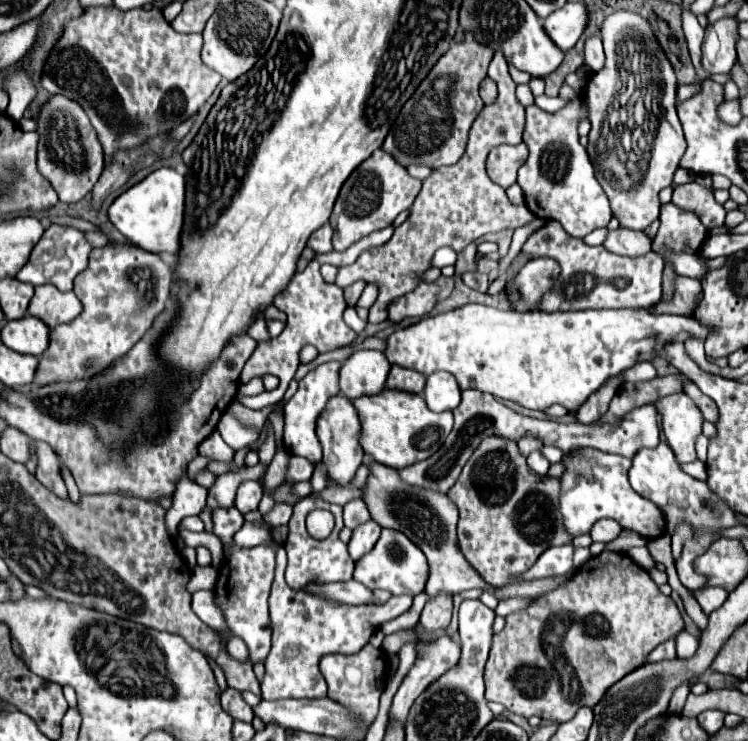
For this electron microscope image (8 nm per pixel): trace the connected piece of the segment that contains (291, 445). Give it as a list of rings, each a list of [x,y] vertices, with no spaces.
[[[324,362],[310,370],[298,386],[298,392],[286,402],[284,410],[284,446],[288,448],[290,454],[302,456],[308,460],[322,460],[322,446],[316,436],[316,418],[324,410],[326,402],[338,394],[338,370],[340,362]]]

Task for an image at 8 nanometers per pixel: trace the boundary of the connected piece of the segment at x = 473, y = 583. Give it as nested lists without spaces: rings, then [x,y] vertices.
[[[368,460],[368,468],[370,468],[370,476],[366,480],[366,486],[362,488],[362,500],[366,502],[368,512],[374,522],[378,522],[382,528],[400,530],[426,554],[428,564],[430,564],[430,578],[426,582],[426,592],[430,598],[434,598],[434,594],[440,590],[448,594],[456,594],[468,588],[478,588],[494,596],[540,596],[542,594],[538,580],[514,582],[504,588],[494,588],[486,584],[484,578],[468,564],[468,560],[460,552],[458,538],[456,538],[458,508],[446,494],[410,486],[402,482],[398,470],[372,462],[372,460]]]

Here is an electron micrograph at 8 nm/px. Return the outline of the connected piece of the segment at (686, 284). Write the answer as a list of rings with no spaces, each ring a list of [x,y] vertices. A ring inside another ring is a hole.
[[[678,276],[672,300],[656,304],[654,308],[650,308],[650,312],[656,312],[656,314],[684,314],[684,316],[694,314],[700,292],[702,292],[702,284],[698,280]]]

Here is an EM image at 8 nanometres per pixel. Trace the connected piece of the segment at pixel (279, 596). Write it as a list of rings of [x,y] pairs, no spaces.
[[[276,546],[276,576],[268,600],[272,650],[266,658],[266,676],[262,682],[264,700],[282,698],[326,698],[326,682],[318,670],[318,662],[326,654],[356,654],[368,644],[374,630],[384,622],[404,614],[412,606],[412,596],[392,596],[382,606],[350,606],[332,602],[306,590],[292,590],[284,580],[286,550]]]

